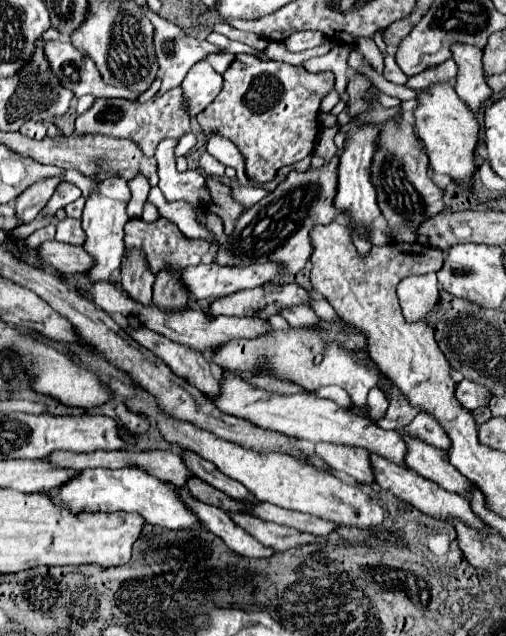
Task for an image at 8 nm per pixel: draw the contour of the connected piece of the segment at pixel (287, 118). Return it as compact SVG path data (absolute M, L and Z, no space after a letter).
M236 54L236 60L224 72L220 96L196 120L206 142L212 134L228 138L244 154L246 174L258 182L270 182L282 166L296 164L314 150L320 132L318 108L322 98L332 90L332 72L312 74L302 66Z

